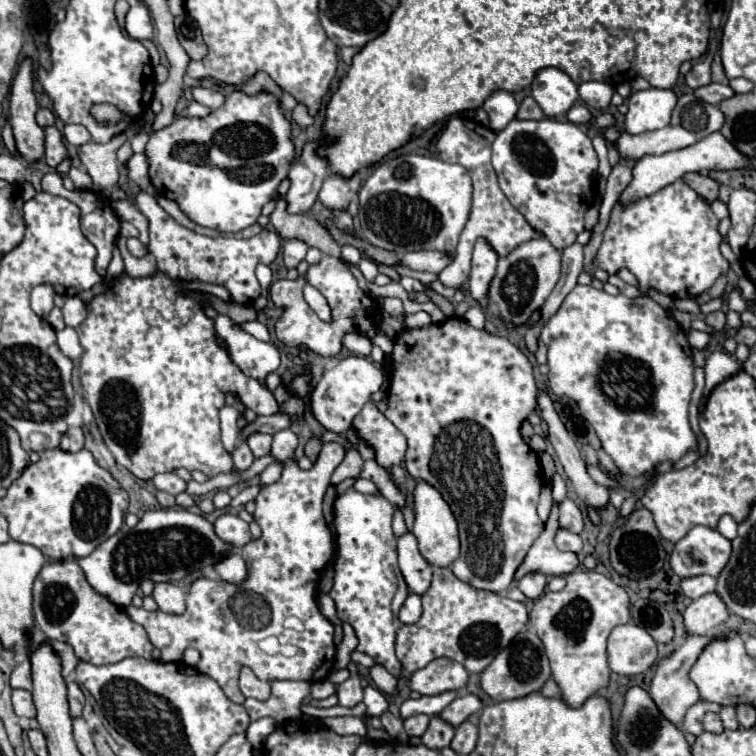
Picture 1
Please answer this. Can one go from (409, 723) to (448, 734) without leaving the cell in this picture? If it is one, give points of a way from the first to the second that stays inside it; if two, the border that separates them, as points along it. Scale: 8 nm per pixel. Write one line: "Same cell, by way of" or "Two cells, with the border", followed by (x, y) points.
Two cells, with the border (421, 737), (422, 734), (424, 734), (424, 732), (426, 732), (426, 730), (428, 729), (428, 724), (430, 723), (431, 717)

